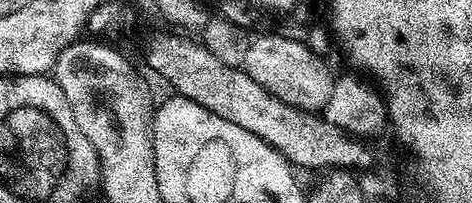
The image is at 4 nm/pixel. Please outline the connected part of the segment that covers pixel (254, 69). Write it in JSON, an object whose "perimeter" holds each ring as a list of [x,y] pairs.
{"perimeter":[[[261,34],[254,37],[247,48],[246,60],[243,65],[247,76],[255,80],[267,92],[279,96],[287,104],[297,106],[301,110],[314,112],[324,111],[327,100],[331,100],[335,74],[329,71],[326,59],[316,54],[304,41],[288,38],[285,34]]]}

